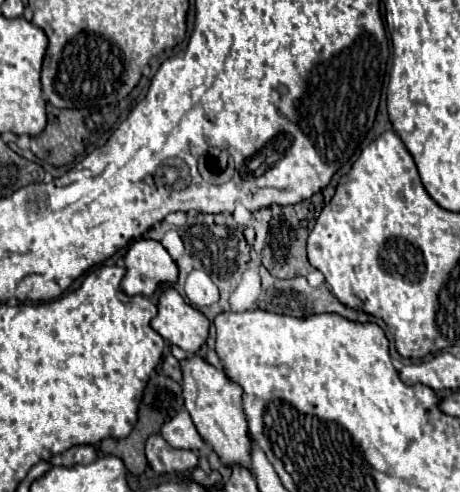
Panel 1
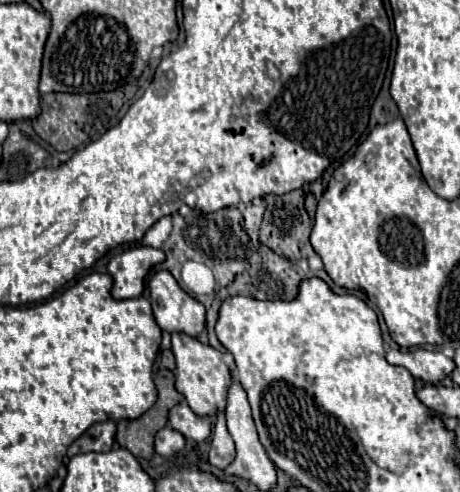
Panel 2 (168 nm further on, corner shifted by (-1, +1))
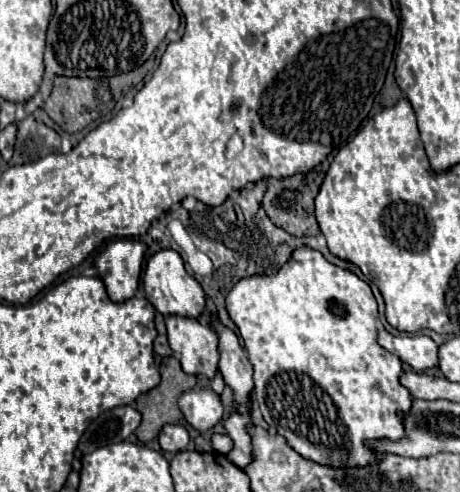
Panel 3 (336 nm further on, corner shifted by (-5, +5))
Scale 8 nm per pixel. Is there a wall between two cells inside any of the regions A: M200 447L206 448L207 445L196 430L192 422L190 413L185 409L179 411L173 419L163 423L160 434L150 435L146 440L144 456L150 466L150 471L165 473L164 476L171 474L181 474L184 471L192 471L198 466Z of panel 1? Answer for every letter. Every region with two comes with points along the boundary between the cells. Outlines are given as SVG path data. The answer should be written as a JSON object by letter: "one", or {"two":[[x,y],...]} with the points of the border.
{"A":{"two":[[161,433],[161,436],[172,446],[197,452]]}}

